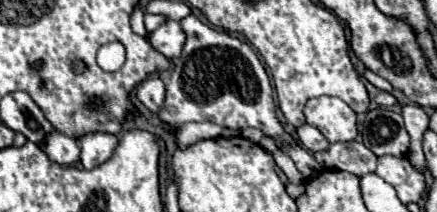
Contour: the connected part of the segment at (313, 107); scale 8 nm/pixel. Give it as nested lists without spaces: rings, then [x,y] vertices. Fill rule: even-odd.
[[[314,97],[304,107],[306,123],[314,125],[330,143],[356,139],[356,113],[338,97]]]

